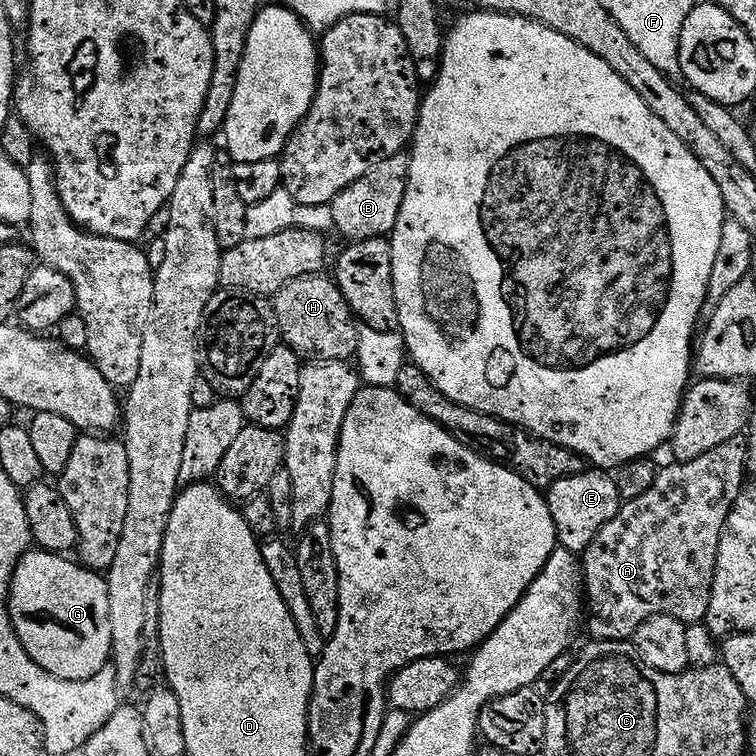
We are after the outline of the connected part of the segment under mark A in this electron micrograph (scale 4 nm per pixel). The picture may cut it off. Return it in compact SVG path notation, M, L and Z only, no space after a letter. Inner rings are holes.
M743 435L730 438L730 442L722 442L722 446L718 446L714 450L710 450L706 454L702 454L700 458L686 460L683 462L672 462L669 468L661 467L656 474L654 486L650 486L650 490L646 490L646 494L642 494L638 498L627 501L621 507L619 514L610 522L606 522L606 526L602 526L602 530L598 534L598 538L594 538L594 542L590 542L588 551L582 556L582 571L584 574L584 586L586 589L586 608L592 617L587 617L586 628L593 633L591 634L597 640L628 640L635 637L638 626L642 621L650 619L652 616L674 616L681 620L684 624L699 624L707 617L708 607L710 606L710 594L712 593L712 583L714 582L714 574L716 573L716 559L718 558L718 546L722 542L722 534L724 527L728 521L730 510L734 506L736 499L740 497L740 491L746 487L746 473L748 472L748 442Z

